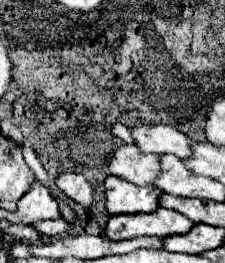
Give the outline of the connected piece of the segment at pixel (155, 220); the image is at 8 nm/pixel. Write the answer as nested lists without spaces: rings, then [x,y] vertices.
[[[158,207],[152,213],[112,215],[106,223],[104,235],[114,241],[134,239],[134,237],[142,237],[142,235],[154,235],[154,237],[162,239],[168,235],[186,233],[192,225],[194,223],[188,217],[184,217],[182,213]]]

